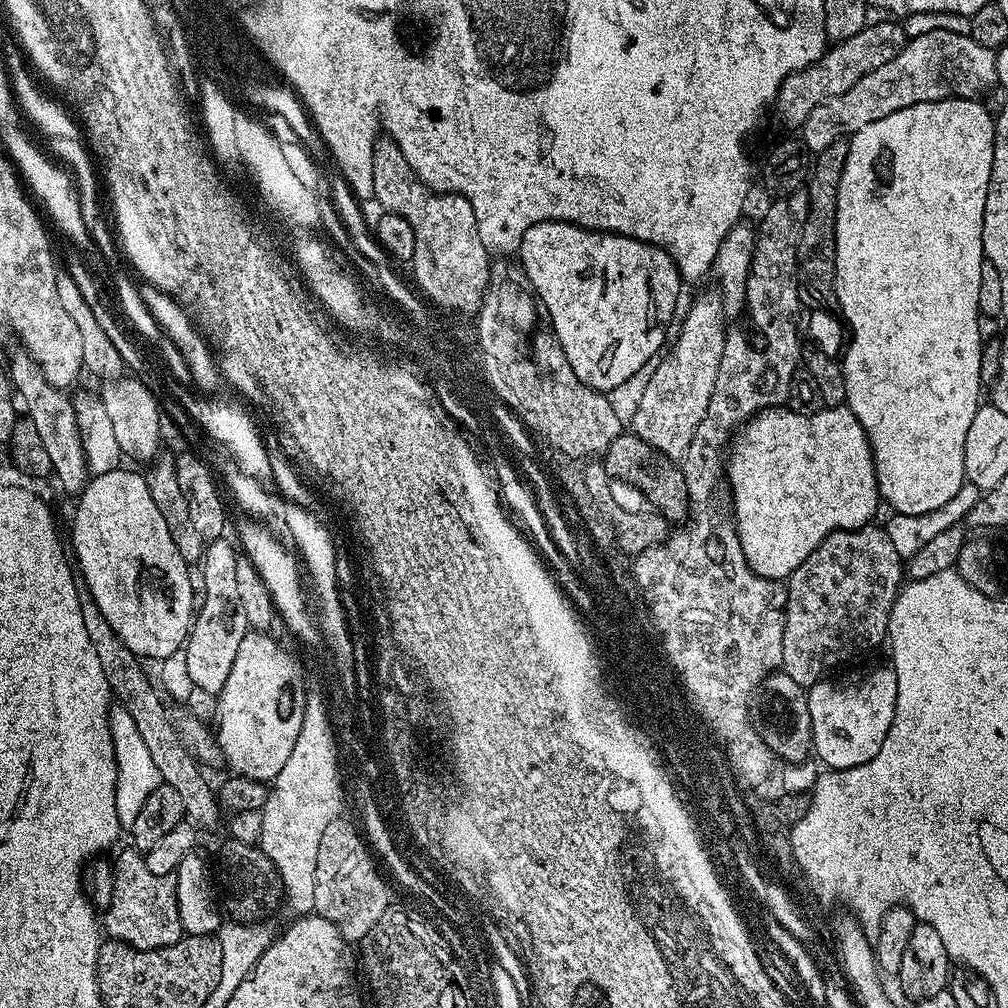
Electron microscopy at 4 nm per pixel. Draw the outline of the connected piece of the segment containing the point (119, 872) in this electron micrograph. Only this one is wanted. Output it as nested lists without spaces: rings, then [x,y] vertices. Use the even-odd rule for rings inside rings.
[[[127,846],[113,863],[111,900],[102,914],[105,933],[136,949],[158,949],[174,945],[184,935],[178,914],[175,873],[153,874],[146,867],[143,853]]]

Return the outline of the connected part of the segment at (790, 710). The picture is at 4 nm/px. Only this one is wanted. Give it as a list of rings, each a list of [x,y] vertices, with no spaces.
[[[777,670],[765,676],[754,704],[754,723],[756,733],[762,738],[762,742],[766,742],[777,761],[784,760],[783,762],[794,765],[805,763],[809,759],[813,746],[808,694],[806,689],[798,686],[798,682],[794,682],[794,678],[790,678],[790,674]]]

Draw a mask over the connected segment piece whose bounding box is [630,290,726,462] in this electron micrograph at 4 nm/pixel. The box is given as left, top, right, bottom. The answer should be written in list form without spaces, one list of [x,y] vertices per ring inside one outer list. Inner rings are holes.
[[[719,291],[704,292],[688,308],[684,321],[680,324],[680,337],[672,349],[667,349],[668,357],[655,365],[656,373],[644,384],[640,392],[640,401],[636,404],[636,413],[632,416],[631,431],[635,432],[642,442],[660,453],[669,461],[679,461],[690,450],[690,438],[694,438],[694,430],[698,430],[698,422],[707,414],[710,406],[710,394],[714,394],[714,382],[718,378],[718,366],[722,366],[722,350],[724,349],[724,316],[726,309]]]

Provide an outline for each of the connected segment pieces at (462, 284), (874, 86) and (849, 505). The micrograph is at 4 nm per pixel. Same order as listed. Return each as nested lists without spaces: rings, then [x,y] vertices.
[[[380,138],[376,142],[376,151],[373,155],[372,161],[374,162],[374,200],[375,203],[380,203],[379,206],[383,211],[393,212],[402,218],[406,218],[406,222],[410,222],[411,228],[414,230],[414,254],[410,261],[412,272],[416,275],[415,287],[421,293],[431,292],[436,300],[443,301],[448,305],[449,313],[456,314],[456,312],[469,312],[475,314],[480,311],[480,303],[484,300],[484,292],[488,289],[488,273],[490,271],[490,253],[488,247],[482,242],[482,238],[478,234],[478,222],[474,218],[474,206],[470,206],[470,202],[465,196],[458,196],[455,192],[434,192],[419,180],[414,174],[414,170],[410,166],[410,162],[406,162],[406,158],[402,154],[402,150],[390,138]]]
[[[936,29],[909,39],[898,55],[859,79],[845,94],[835,95],[816,106],[800,127],[800,139],[815,154],[832,142],[851,137],[862,126],[918,102],[940,101],[950,97],[977,99],[996,87],[995,49],[982,46],[971,35]]]
[[[777,406],[774,408],[765,408],[764,411],[753,416],[733,435],[730,441],[730,447],[726,453],[726,471],[728,474],[728,485],[732,488],[732,509],[736,511],[736,533],[742,542],[742,554],[746,554],[746,563],[750,570],[754,570],[757,576],[767,580],[787,581],[810,554],[828,537],[832,532],[852,532],[856,528],[863,528],[864,525],[873,523],[872,515],[876,512],[876,507],[881,507],[882,501],[878,482],[876,481],[876,471],[874,470],[874,458],[872,457],[872,448],[868,445],[866,434],[854,418],[854,414],[847,406],[838,408],[821,407],[820,412],[808,410],[796,410],[800,412],[791,412],[788,406]]]

